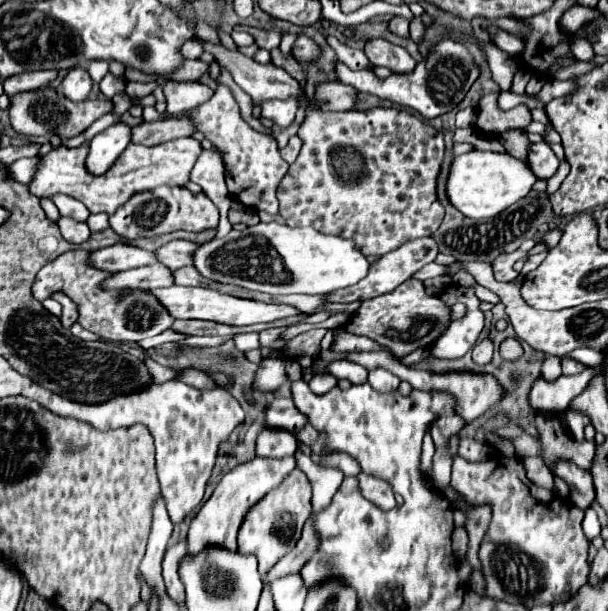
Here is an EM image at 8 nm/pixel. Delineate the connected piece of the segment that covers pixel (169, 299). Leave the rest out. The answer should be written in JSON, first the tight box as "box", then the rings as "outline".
{"box":[150,286,298,326],"outline":[[[168,286],[168,288],[152,290],[150,294],[154,294],[158,298],[158,302],[162,302],[162,306],[166,306],[166,310],[170,310],[170,316],[174,320],[178,320],[178,318],[184,318],[184,320],[212,320],[212,322],[220,324],[246,326],[246,324],[256,324],[256,322],[274,322],[274,320],[298,314],[296,308],[286,306],[286,304],[266,304],[266,302],[244,300],[244,298],[236,298],[236,296],[230,296],[230,294],[220,294],[220,292],[210,290],[210,288]]]}

